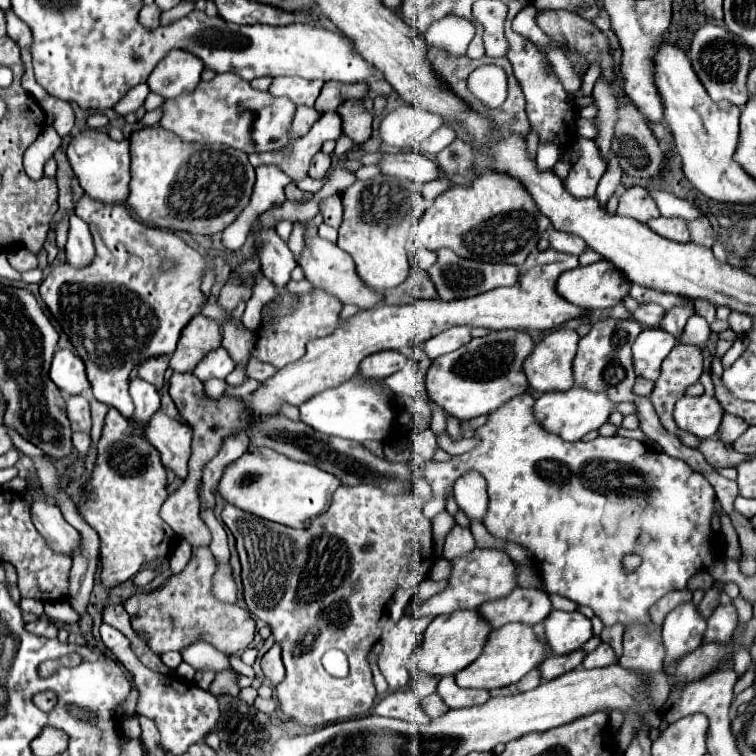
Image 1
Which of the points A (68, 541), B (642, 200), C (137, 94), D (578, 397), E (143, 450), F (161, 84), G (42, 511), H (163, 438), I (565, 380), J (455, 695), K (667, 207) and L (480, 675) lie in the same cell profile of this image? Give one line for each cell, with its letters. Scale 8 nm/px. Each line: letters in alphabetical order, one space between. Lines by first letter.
A G
B
C
D
E
F
H
I
J
K
L

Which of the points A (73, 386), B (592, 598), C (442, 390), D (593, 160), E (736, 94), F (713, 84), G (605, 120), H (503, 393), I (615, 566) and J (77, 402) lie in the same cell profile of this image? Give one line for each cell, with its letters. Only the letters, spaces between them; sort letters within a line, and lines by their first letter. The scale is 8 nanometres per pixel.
A
B I
C H
D
E F
G
J

